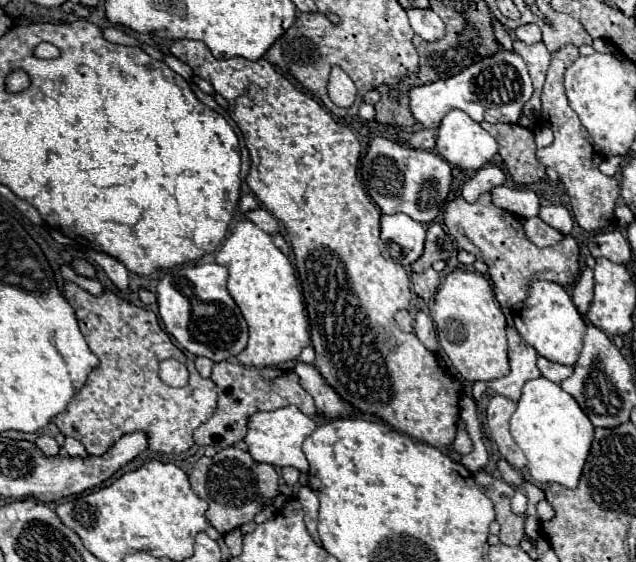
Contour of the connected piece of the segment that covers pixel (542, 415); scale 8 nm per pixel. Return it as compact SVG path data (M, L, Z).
M541 376L523 386L521 400L511 416L511 436L523 450L529 462L529 474L535 482L557 482L565 488L577 488L581 470L591 450L593 424L579 408L575 398L563 392L559 384Z

